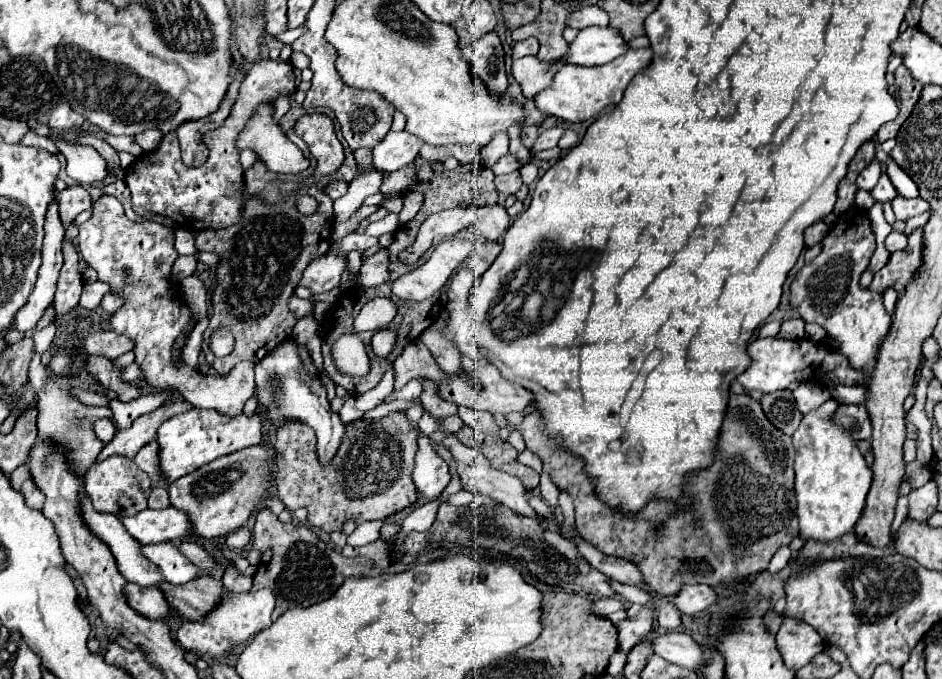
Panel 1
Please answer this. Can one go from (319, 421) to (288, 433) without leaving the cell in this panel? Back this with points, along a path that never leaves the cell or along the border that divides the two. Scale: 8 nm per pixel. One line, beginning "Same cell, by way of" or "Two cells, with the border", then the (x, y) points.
Two cells, with the border (272, 437), (277, 433), (278, 427), (284, 423), (305, 423), (316, 432), (317, 450), (321, 462), (324, 465), (329, 465), (341, 445), (346, 425)

